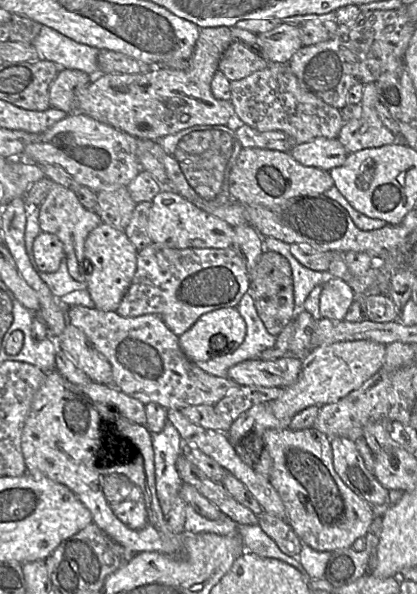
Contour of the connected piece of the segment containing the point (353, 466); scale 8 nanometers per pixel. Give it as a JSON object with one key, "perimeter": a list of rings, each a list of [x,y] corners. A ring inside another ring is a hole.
{"perimeter":[[[345,437],[330,439],[333,466],[342,481],[370,505],[390,505],[389,491],[366,468],[355,442]]]}

